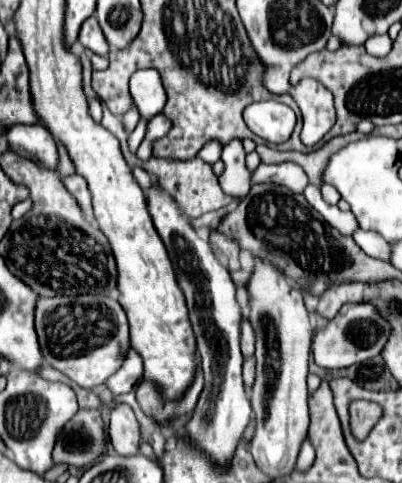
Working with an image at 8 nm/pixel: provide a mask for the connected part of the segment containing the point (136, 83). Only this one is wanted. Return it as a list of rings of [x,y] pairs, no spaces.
[[[147,68],[147,70],[137,70],[133,76],[131,76],[131,96],[135,100],[135,104],[139,106],[139,112],[141,112],[141,120],[137,124],[137,128],[131,132],[131,138],[129,138],[129,148],[131,152],[135,152],[145,136],[145,130],[147,130],[147,124],[149,120],[163,112],[163,106],[167,102],[167,94],[165,94],[165,88],[163,88],[163,82],[161,82],[161,76],[157,70],[153,68]]]

